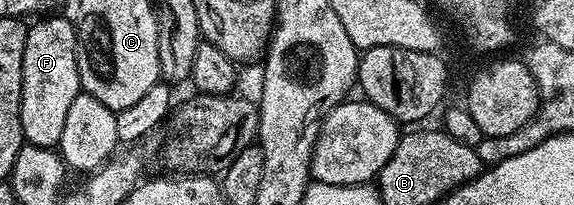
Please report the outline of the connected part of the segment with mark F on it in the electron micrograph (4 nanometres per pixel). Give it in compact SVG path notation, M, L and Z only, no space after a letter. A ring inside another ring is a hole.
M69 18L42 19L39 23L29 24L22 58L22 104L20 105L22 138L29 146L51 149L58 146L60 133L64 133L64 121L68 117L68 109L82 91L82 82L78 76L77 45L78 38L74 32L74 24Z

